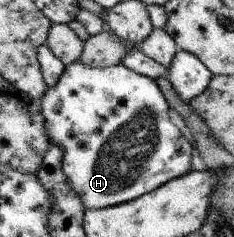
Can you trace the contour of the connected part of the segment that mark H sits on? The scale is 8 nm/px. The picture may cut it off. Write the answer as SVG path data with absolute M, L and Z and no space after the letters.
M77 61L64 69L53 87L39 99L45 118L45 129L51 146L63 150L64 177L78 194L87 210L98 210L124 204L160 188L168 181L191 172L191 141L179 139L181 131L169 119L169 105L154 79L117 64L97 68Z

